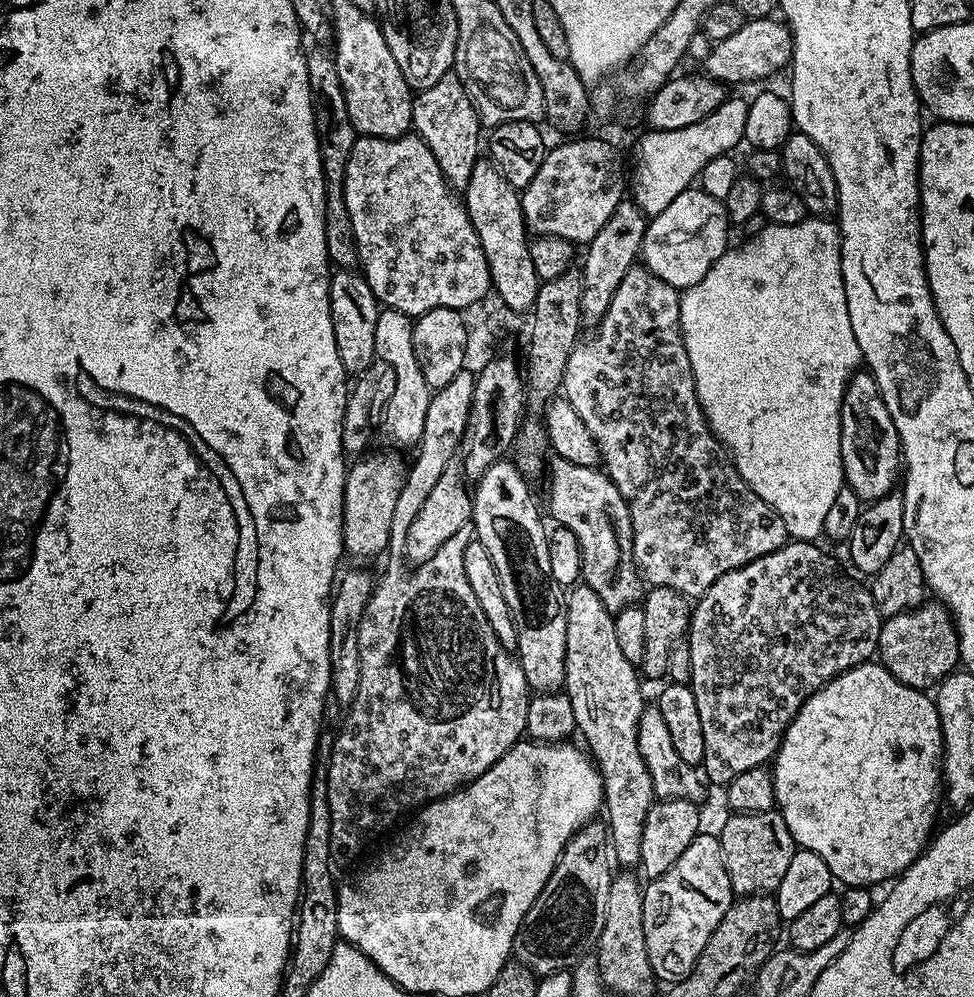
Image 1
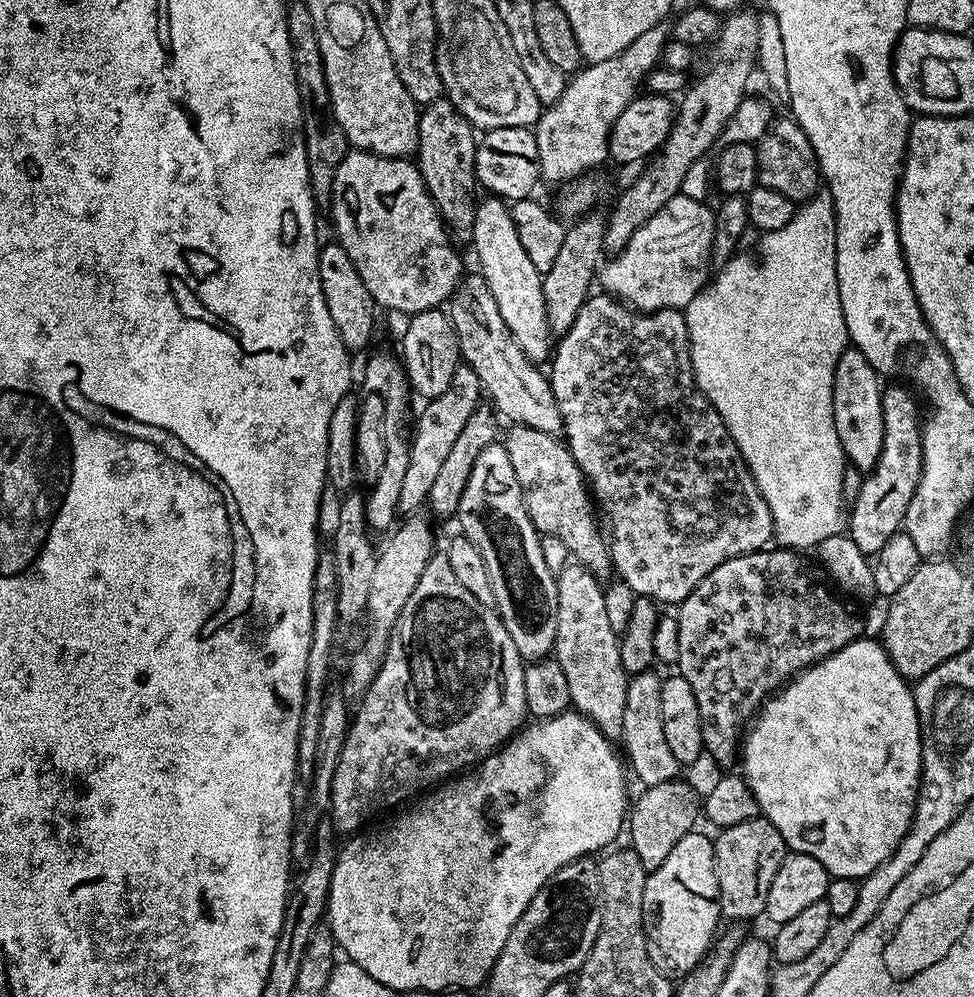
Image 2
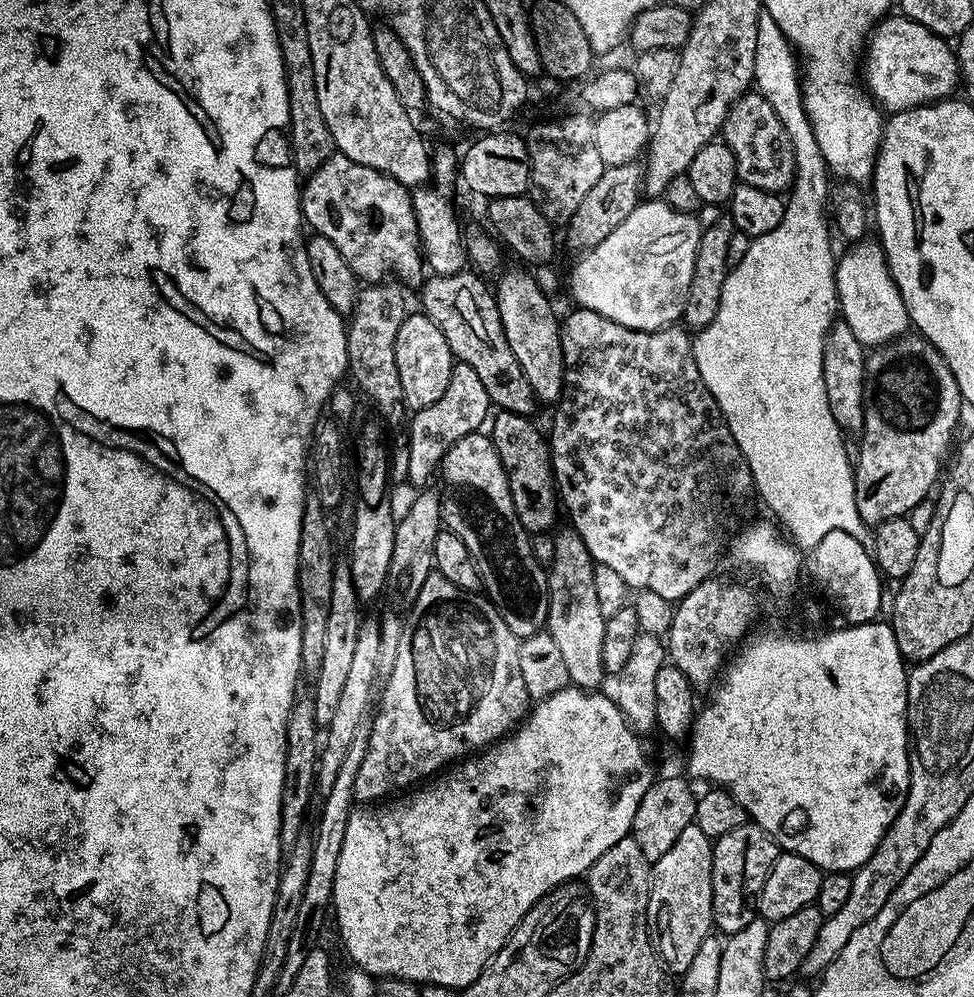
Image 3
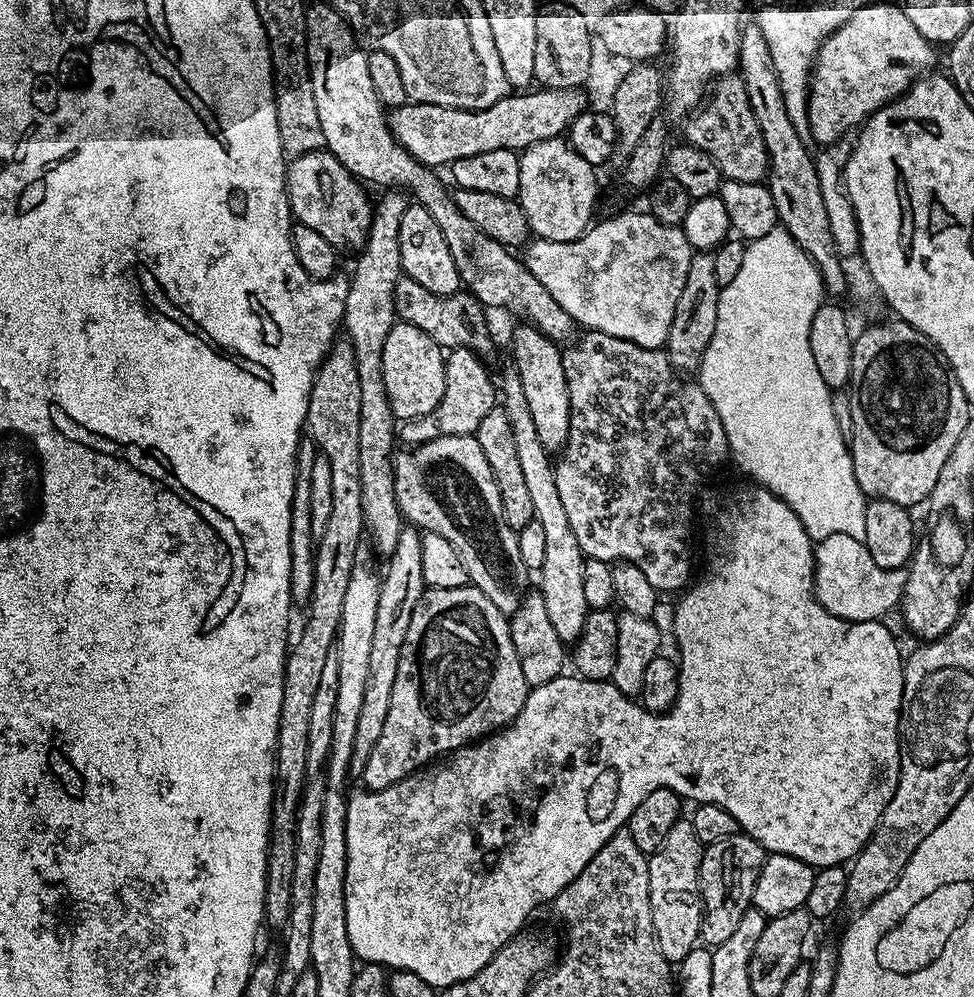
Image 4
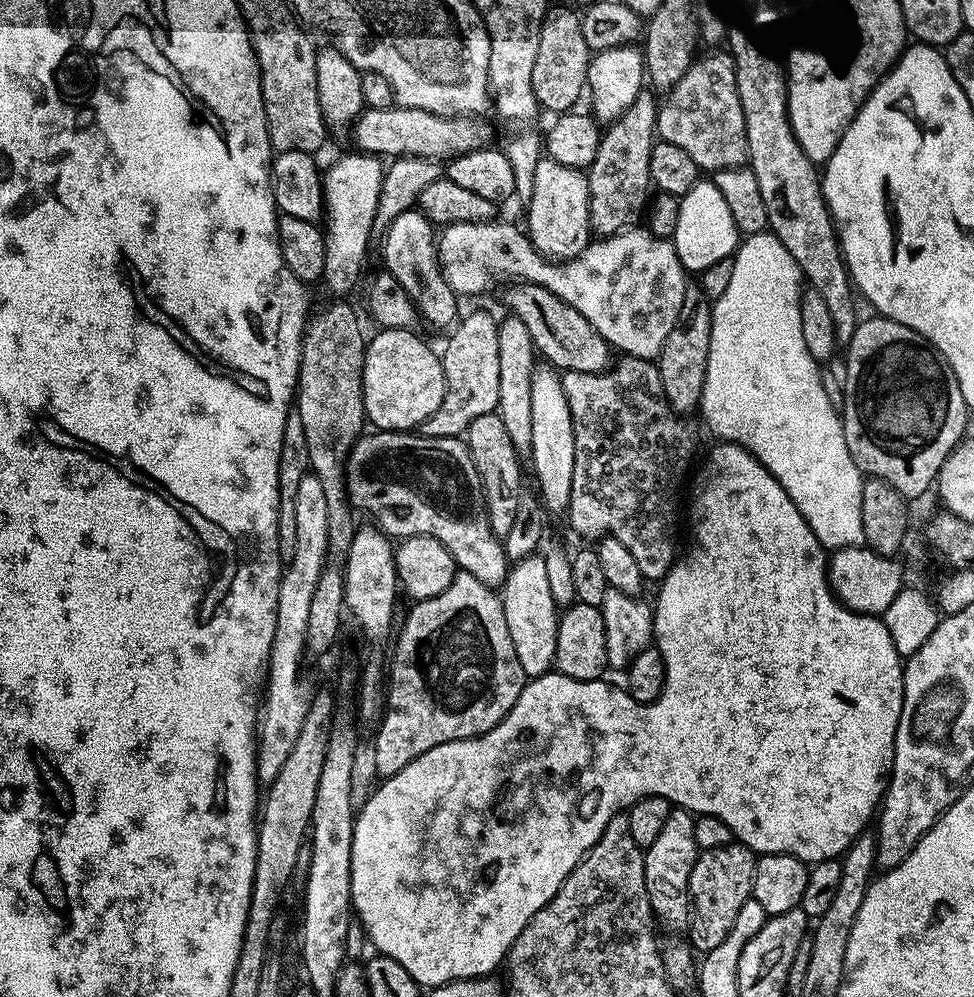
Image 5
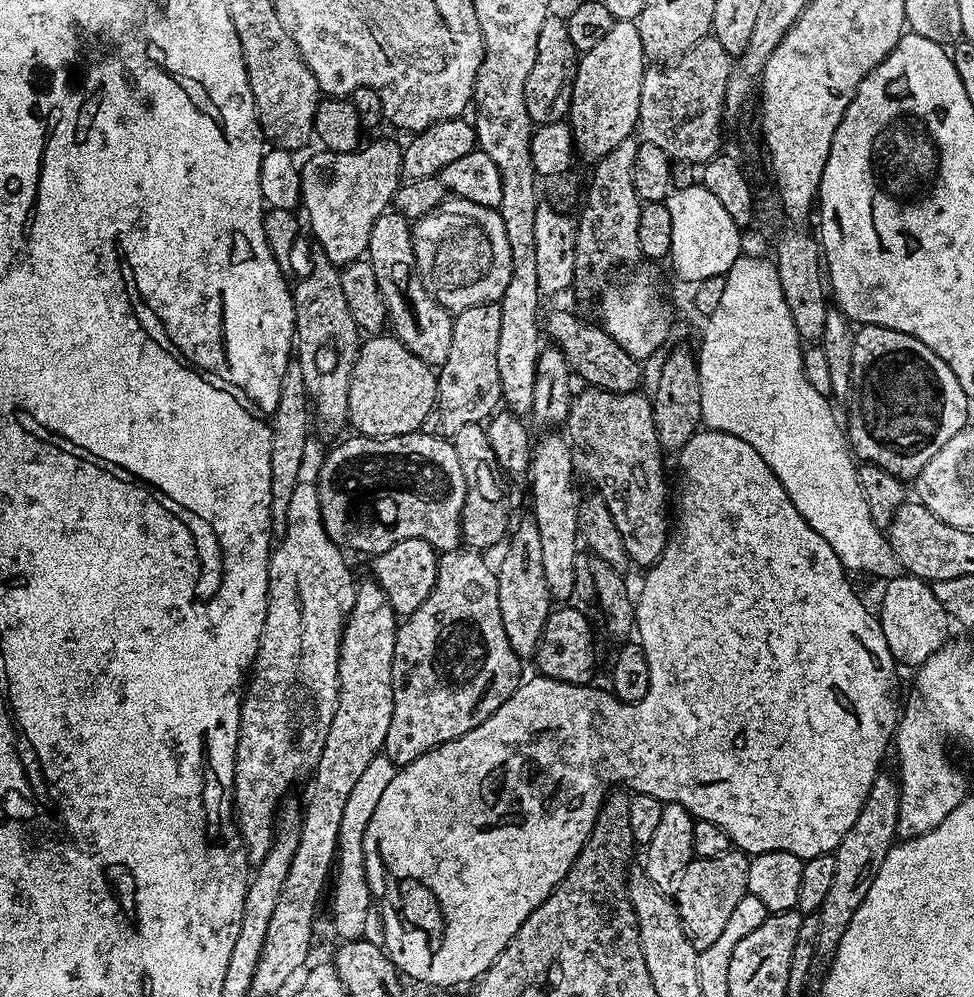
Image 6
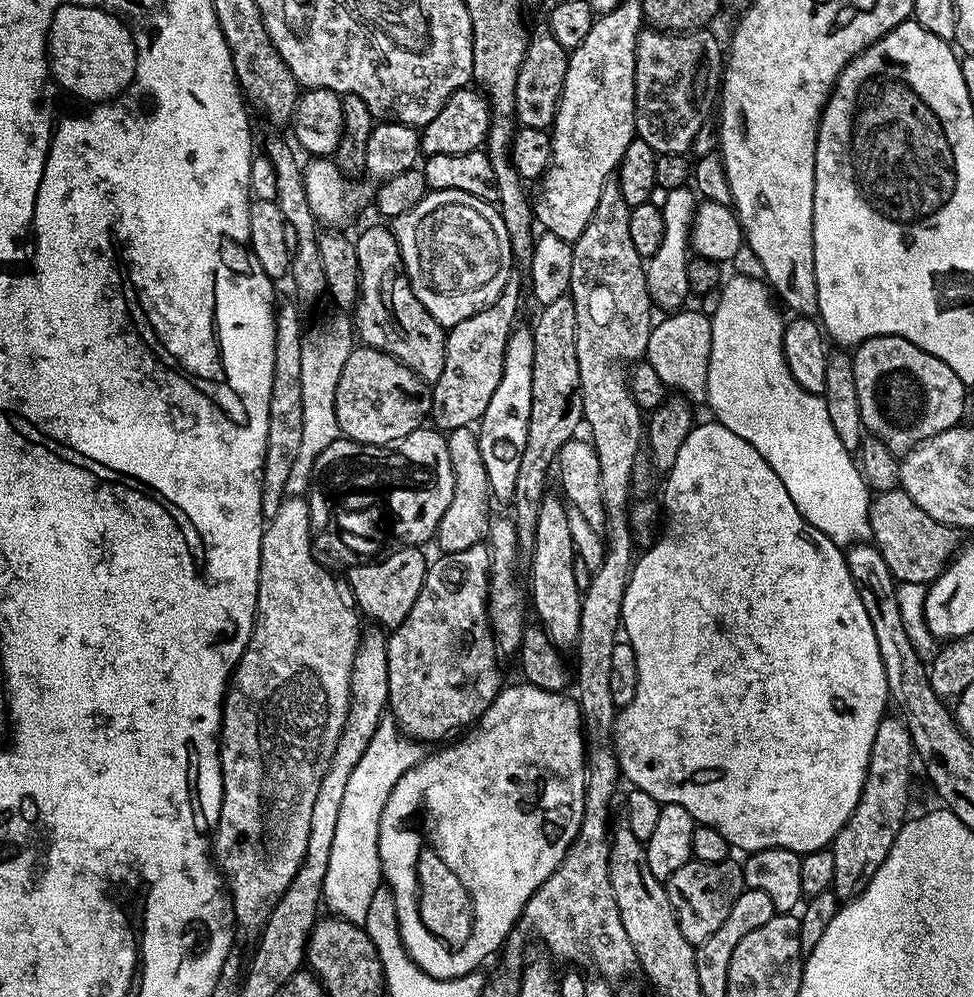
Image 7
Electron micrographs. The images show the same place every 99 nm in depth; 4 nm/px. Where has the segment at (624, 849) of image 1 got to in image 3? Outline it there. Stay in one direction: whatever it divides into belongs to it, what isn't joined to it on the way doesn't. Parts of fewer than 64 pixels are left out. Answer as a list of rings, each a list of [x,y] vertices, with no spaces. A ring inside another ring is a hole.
[[[565,526],[554,536],[554,562],[548,572],[548,622],[546,630],[566,661],[566,674],[575,687],[596,690],[606,679],[602,662],[604,621],[594,591],[594,561],[586,550],[586,542],[576,529]]]

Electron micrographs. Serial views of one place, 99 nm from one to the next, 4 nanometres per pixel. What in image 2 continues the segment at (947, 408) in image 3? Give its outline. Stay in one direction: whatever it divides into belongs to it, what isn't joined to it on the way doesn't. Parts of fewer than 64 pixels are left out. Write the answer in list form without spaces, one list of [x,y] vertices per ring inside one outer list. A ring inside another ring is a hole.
[[[885,387],[880,401],[884,415],[882,454],[871,473],[863,477],[858,498],[850,506],[850,537],[868,558],[875,557],[892,535],[901,531],[906,506],[914,498],[922,470],[922,411],[915,398],[904,388]]]

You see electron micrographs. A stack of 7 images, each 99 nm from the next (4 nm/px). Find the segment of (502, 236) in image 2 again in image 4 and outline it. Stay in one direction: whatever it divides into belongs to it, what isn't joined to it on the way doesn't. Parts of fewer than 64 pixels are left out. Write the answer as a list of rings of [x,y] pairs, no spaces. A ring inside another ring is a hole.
[[[521,323],[512,336],[512,360],[518,378],[522,378],[522,391],[534,417],[538,438],[549,454],[561,451],[570,434],[570,394],[566,386],[566,370],[562,366],[564,353],[561,345],[528,323]]]

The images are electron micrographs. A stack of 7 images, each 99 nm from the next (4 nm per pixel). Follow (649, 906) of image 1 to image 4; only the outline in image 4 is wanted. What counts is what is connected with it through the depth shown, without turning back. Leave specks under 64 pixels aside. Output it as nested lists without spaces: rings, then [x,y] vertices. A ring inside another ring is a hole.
[[[681,818],[674,822],[660,849],[648,856],[654,934],[662,954],[673,966],[680,965],[700,940],[700,927],[704,921],[704,903],[700,897],[700,863],[704,849],[705,845],[700,843],[698,834],[694,834],[691,819]]]

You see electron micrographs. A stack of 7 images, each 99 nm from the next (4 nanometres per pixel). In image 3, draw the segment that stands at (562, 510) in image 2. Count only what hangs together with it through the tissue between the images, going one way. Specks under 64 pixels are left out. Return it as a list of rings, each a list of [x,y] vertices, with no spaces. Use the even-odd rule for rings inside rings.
[[[497,411],[490,420],[490,435],[508,475],[514,510],[522,526],[529,534],[544,534],[556,520],[558,496],[554,491],[549,441],[540,437],[539,430],[530,421],[528,416],[520,416],[517,412]]]

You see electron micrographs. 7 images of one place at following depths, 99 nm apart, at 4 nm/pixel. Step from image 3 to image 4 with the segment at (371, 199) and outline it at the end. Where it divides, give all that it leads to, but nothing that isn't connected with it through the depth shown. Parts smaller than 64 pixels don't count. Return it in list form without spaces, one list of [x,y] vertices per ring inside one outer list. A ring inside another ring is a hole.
[[[321,150],[295,157],[286,168],[286,187],[288,206],[299,223],[310,226],[310,230],[318,230],[318,234],[338,250],[363,248],[374,204],[364,193],[365,185],[348,172],[332,152]]]

